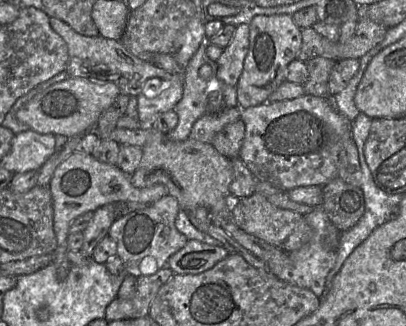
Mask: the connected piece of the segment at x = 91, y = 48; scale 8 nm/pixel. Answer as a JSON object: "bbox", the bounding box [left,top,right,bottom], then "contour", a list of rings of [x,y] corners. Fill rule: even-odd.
{"bbox":[49,17,172,97],"contour":[[[51,17],[49,20],[52,28],[63,38],[67,45],[69,61],[66,72],[71,77],[110,80],[118,85],[121,93],[138,97],[140,94],[144,94],[144,89],[148,91],[147,80],[152,78],[169,80],[172,75],[152,62],[133,55],[120,40],[108,39],[101,35],[84,36],[58,18]]]}

